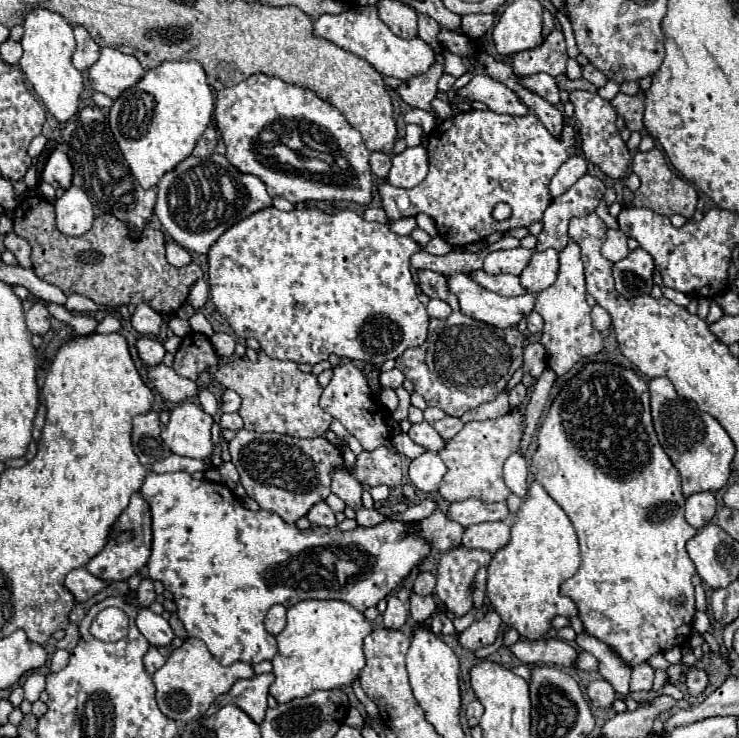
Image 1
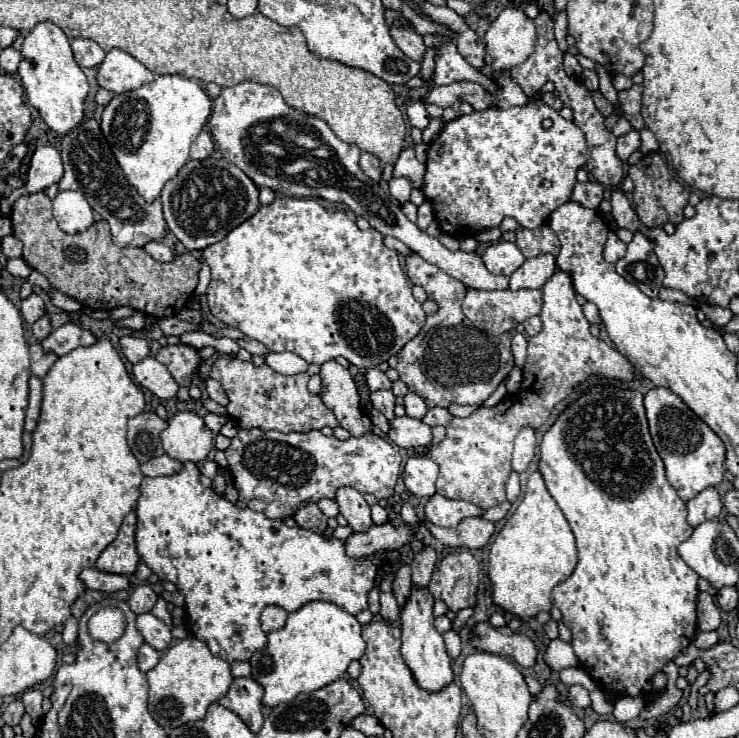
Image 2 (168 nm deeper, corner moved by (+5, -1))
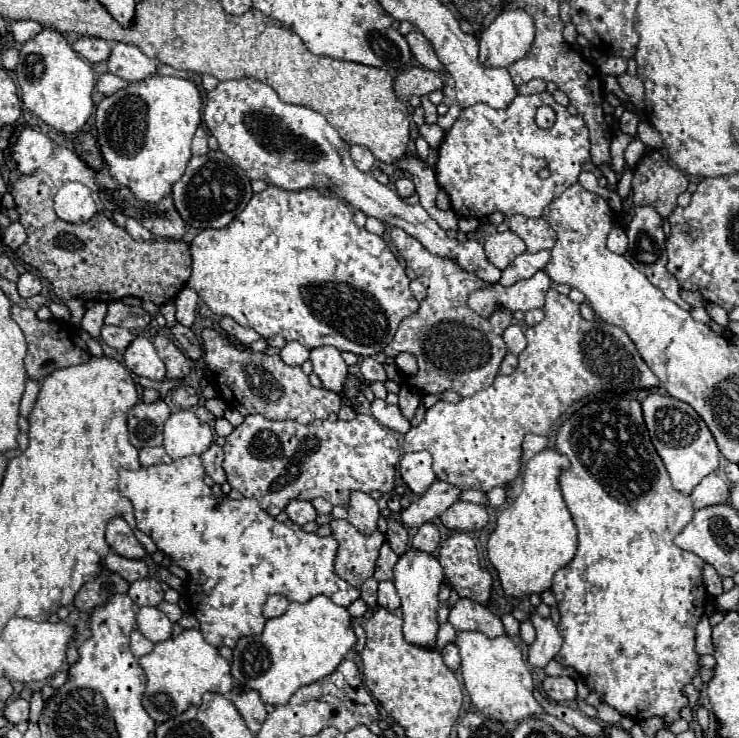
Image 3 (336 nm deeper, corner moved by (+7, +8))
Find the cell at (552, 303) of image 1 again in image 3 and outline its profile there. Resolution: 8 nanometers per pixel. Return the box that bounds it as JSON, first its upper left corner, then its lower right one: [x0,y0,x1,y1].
[396,287,658,493]

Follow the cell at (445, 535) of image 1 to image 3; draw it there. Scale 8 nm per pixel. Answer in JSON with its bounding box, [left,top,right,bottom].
[332,519,386,587]

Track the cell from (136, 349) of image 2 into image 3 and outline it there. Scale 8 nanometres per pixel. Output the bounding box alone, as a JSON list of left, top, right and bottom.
[100,325,134,351]

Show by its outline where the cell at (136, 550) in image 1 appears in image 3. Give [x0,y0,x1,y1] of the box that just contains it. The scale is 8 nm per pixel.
[106,515,146,559]

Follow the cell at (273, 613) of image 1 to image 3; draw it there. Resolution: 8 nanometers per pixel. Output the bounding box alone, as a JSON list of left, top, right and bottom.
[264,595,288,619]

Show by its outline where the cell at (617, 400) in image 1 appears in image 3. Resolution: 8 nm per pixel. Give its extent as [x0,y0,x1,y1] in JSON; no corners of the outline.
[552,399,706,721]

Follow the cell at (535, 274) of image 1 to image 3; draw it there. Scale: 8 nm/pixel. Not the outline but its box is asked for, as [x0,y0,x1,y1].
[500,251,550,287]

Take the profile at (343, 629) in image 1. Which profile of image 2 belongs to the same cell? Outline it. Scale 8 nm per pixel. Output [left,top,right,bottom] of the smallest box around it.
[248,602,364,706]

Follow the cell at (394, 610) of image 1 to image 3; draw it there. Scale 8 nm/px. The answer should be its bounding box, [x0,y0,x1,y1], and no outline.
[378,581,400,611]

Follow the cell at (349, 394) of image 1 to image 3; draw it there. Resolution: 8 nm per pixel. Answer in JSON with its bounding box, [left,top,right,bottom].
[310,347,348,395]

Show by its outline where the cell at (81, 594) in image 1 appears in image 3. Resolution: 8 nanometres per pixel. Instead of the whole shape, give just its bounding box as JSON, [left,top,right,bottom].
[102,553,148,583]

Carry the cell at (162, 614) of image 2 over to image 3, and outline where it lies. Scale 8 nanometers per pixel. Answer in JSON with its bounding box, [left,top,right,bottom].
[158,601,182,623]

